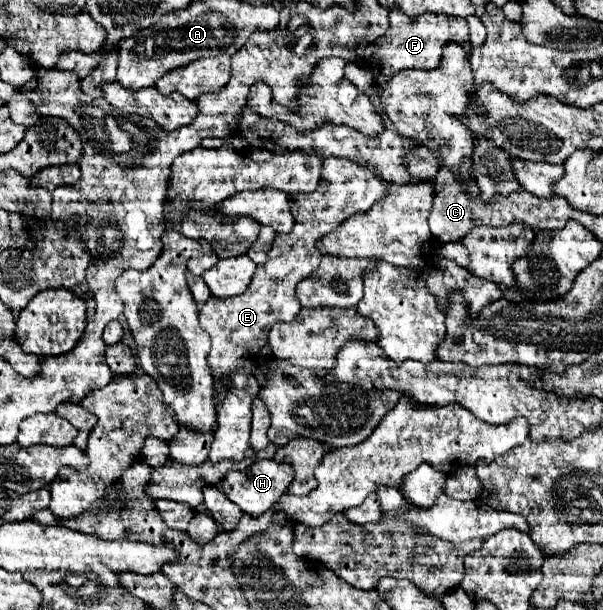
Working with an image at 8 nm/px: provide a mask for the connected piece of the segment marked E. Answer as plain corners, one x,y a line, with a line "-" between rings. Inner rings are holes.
330,156
324,160
324,172
318,188
308,194
290,196
294,228
288,234
278,232
274,236
268,258
256,268
256,274
246,292
234,298
210,296
200,310
200,324
206,324
206,332
212,338
208,366
214,382
230,388
232,380
228,374
244,368
244,364
264,348
270,328
280,320
292,322
296,318
298,310
302,308
296,298
296,284
322,262
322,254
316,242
342,226
348,216
356,212
368,212
376,202
388,196
388,188
392,186
394,182
382,180
372,166
362,166
348,158

